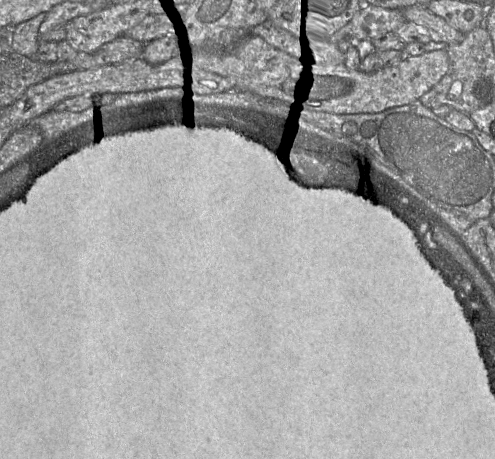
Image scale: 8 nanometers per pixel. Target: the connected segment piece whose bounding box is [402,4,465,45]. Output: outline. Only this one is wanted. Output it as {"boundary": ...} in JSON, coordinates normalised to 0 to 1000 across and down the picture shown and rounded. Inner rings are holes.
{"boundary":[[[834,11],[812,20],[818,44],[855,63],[877,92],[915,96],[931,89],[939,74],[911,59],[893,37],[869,26],[861,11]]]}

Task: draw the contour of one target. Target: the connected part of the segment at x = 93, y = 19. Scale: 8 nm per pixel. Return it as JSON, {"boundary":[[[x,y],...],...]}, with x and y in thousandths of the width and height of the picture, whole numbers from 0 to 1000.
{"boundary":[[[271,4],[220,9],[180,31],[158,35],[133,50],[131,89],[156,113],[184,115],[212,94],[251,76],[295,33],[299,31],[271,15]]]}

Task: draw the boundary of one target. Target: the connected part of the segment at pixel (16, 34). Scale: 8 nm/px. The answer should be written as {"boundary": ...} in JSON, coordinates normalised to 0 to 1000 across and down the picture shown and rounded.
{"boundary":[[[81,28],[24,61],[18,78],[18,107],[69,126],[79,98],[79,59],[91,33],[93,28]]]}

